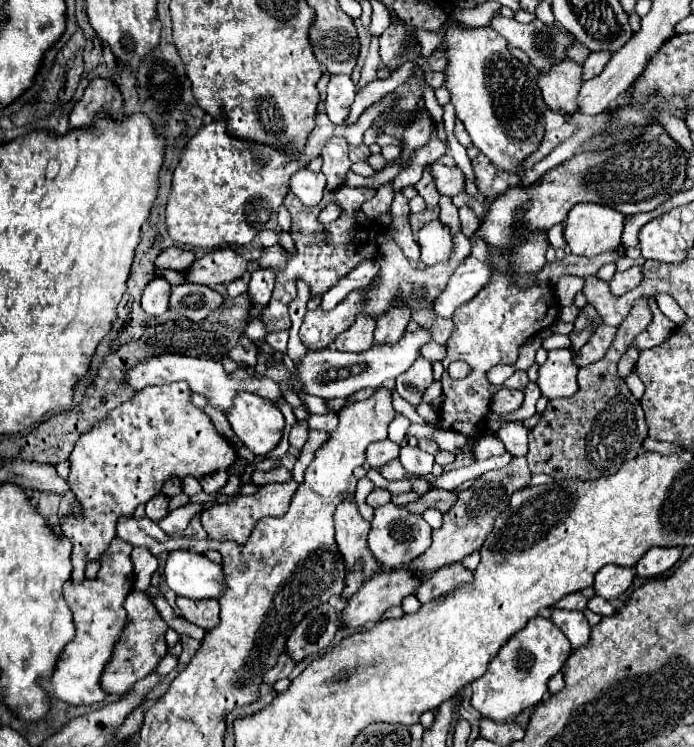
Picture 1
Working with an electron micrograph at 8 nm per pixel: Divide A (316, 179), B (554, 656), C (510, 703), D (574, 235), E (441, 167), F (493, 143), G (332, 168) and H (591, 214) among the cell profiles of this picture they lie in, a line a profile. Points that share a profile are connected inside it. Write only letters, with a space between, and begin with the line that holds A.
A
B C
D H
E
F
G

